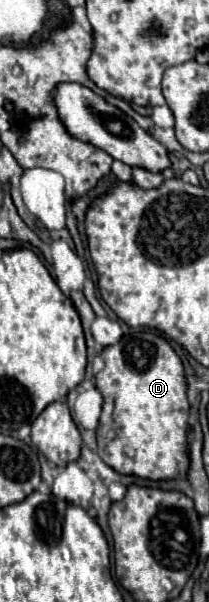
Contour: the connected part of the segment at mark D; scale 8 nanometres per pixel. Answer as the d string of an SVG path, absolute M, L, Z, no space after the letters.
M135 332L123 336L117 344L103 348L103 370L95 376L97 390L103 394L103 414L97 428L99 456L119 474L133 474L149 480L169 480L183 476L189 468L187 456L187 380L183 364L169 342L153 332Z

